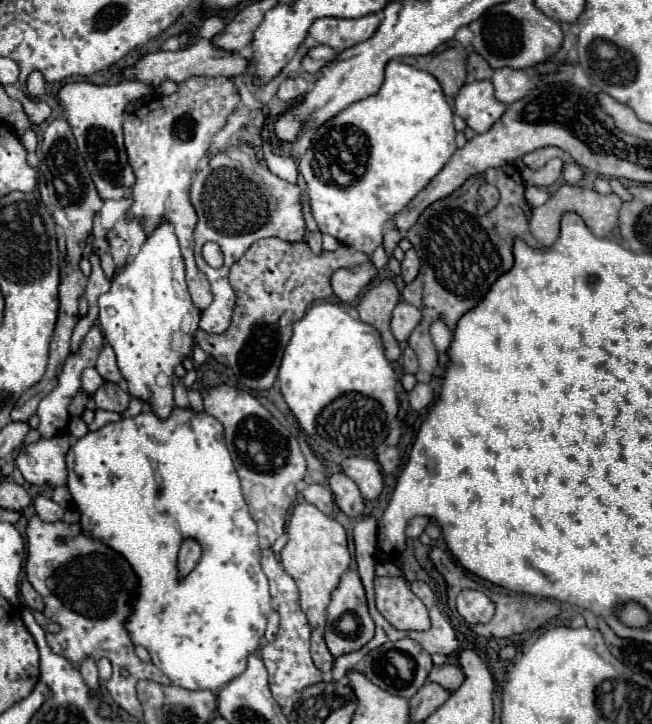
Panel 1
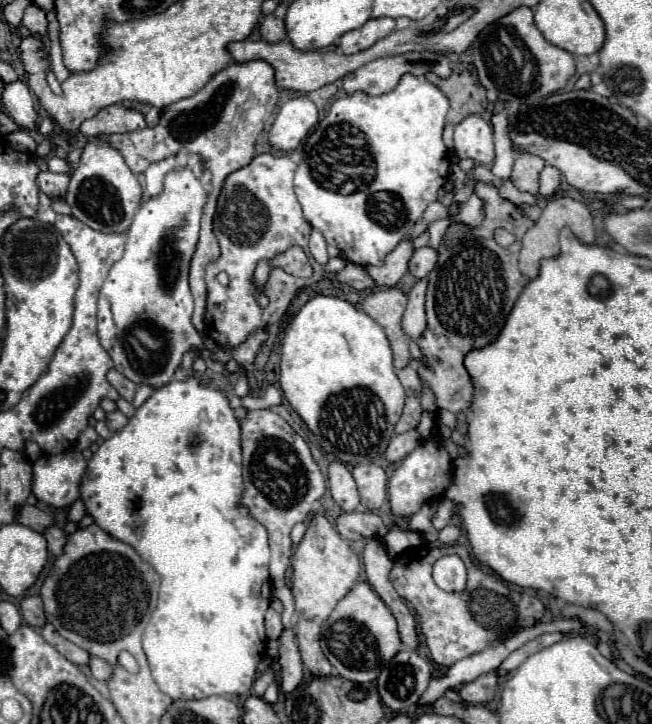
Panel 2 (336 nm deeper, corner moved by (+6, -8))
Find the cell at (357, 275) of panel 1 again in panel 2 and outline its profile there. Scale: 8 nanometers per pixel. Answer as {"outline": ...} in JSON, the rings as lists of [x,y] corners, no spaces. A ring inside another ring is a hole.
{"outline":[[[405,238],[391,254],[387,254],[383,266],[367,266],[367,272],[379,286],[395,286],[407,272],[413,252],[413,238]]]}

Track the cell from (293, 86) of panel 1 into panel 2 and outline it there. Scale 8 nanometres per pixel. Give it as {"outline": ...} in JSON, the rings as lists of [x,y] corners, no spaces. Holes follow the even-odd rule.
{"outline":[[[307,96],[291,98],[281,104],[279,114],[271,124],[267,144],[273,150],[295,150],[317,122],[317,106]]]}

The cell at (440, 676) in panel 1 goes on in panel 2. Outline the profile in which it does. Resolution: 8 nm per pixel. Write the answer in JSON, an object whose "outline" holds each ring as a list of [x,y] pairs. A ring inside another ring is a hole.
{"outline":[[[487,672],[487,674],[481,674],[477,680],[465,684],[459,694],[463,696],[463,700],[467,704],[487,704],[495,698],[495,692],[497,692],[497,686],[499,686],[499,678],[495,672]]]}

